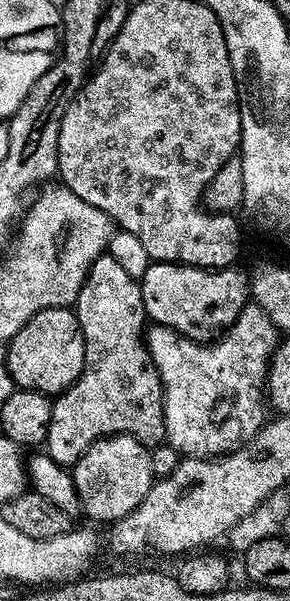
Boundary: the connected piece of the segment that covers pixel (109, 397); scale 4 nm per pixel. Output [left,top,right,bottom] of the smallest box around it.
[43,252,165,468]

